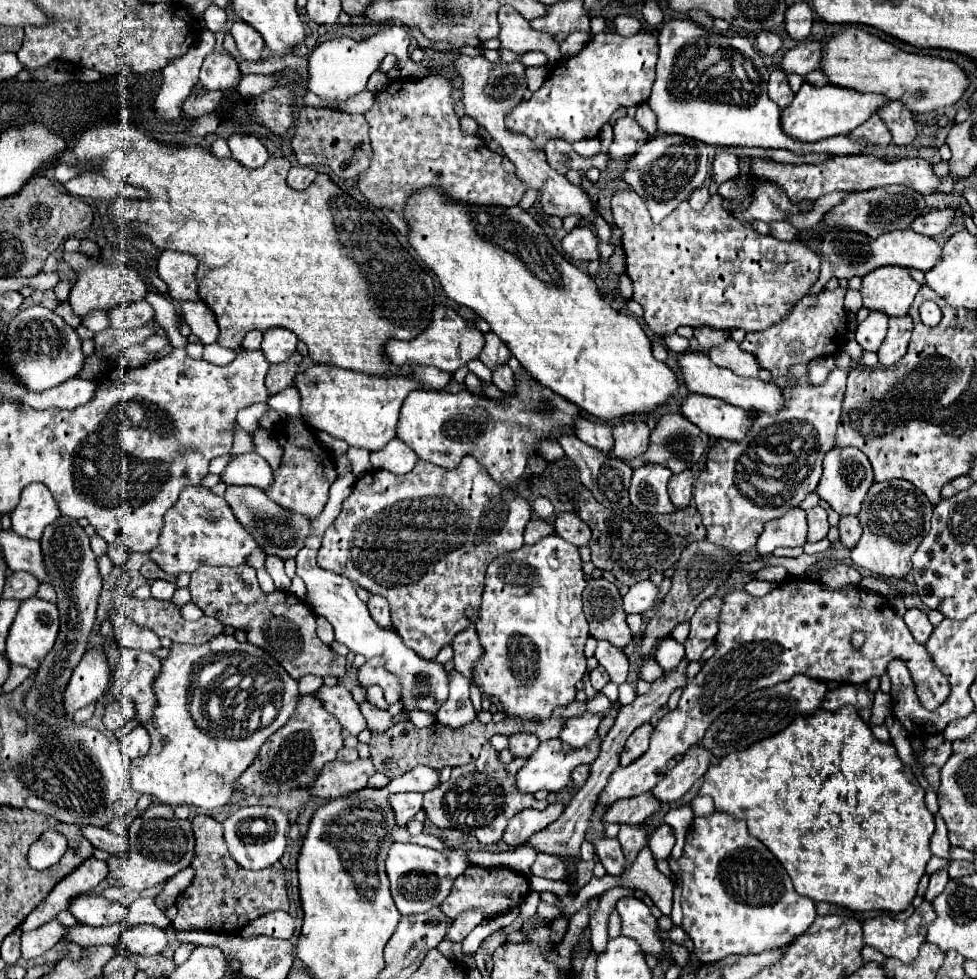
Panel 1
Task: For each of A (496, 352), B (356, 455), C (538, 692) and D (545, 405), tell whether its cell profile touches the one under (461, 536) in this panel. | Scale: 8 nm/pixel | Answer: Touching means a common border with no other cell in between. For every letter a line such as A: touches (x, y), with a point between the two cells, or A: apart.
A: apart
B: touches (364, 473)
C: touches (488, 566)
D: touches (476, 461)

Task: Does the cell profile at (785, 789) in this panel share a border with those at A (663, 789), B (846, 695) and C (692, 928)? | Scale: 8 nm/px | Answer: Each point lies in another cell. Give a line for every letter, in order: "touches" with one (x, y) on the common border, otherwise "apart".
A: touches (709, 765)
B: touches (839, 707)
C: touches (770, 853)

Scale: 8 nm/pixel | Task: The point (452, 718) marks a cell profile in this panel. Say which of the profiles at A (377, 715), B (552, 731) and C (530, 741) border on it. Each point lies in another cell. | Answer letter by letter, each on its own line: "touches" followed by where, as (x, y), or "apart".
A: apart
B: touches (454, 728)
C: apart

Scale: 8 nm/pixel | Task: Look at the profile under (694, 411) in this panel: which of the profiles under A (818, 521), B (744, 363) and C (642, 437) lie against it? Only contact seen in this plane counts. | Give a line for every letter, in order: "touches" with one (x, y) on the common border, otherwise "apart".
A: apart
B: apart
C: apart

